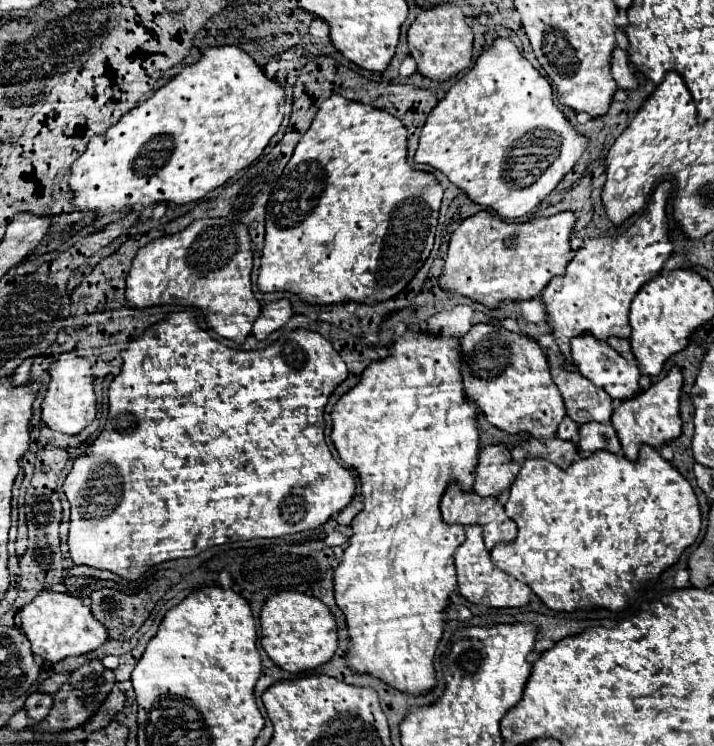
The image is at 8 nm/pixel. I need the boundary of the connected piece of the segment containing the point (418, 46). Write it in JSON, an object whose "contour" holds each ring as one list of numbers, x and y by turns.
{"contour":[[444,4,434,6,430,10,422,10,408,30,408,48,410,56,418,64,418,72,436,82,444,82,472,66,472,40,474,38,466,16,456,4]]}

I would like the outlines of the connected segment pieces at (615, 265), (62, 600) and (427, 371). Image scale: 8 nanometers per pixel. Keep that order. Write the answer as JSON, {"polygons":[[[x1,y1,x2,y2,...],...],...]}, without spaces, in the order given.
{"polygons":[[[662,182,650,196,646,210,640,218,616,238,590,238,576,252,574,260,568,264,566,274,552,278,542,292,542,302,546,306,548,324,554,332,560,354,572,364,570,340,574,336,590,334,600,342,610,336,630,338,628,312,634,296,642,284,650,282,660,274,664,262,672,256,672,242,666,218,666,200,670,196,670,182]],[[42,590,28,606,22,608,20,614,22,614,22,632,30,640,32,652,50,664,56,664,68,656,82,656,94,652,108,640,106,628,102,628,102,624,94,620,90,612,88,598]],[[406,332,398,342,392,346,392,356,380,362,370,364,362,372,362,380,348,392,344,394,338,404,332,410,332,442,338,450,340,460,358,472,360,484,362,484,362,498,364,498,364,508,362,512,354,518,352,522,352,538,348,546,344,548,344,556,340,564,334,570,334,598,338,608,346,616,346,626,348,626,348,640,350,648,346,654,346,660,350,664,352,672,358,674,370,674,386,684,390,684,394,690,408,692,412,696,422,696,428,694,436,686,436,674,434,674,434,654,438,648,438,642,444,632,444,612,450,606,450,594,458,590,458,580,456,580,456,570,454,570,454,550,462,544,464,540,464,528,460,526,448,526,442,522,440,516,440,498,446,492,446,488,452,482,458,482,460,486,466,486,468,472,466,470,476,470,478,464,478,430,476,430,476,412,478,408,464,398,464,388,462,388,462,376,460,376,460,366,462,366,462,356,460,356,460,344,454,338,444,338,444,336,432,336,432,334,418,334,412,336]]]}

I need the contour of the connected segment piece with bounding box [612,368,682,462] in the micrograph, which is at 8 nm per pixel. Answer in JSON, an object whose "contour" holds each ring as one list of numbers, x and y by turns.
{"contour":[[672,368,666,378,652,384,650,390,640,392,636,398,624,400,612,414,612,426,618,432,622,442,624,456,634,462,638,458,640,446,648,444,652,448,660,448,670,440,682,434,682,418,680,418,680,390,682,390,682,372]]}

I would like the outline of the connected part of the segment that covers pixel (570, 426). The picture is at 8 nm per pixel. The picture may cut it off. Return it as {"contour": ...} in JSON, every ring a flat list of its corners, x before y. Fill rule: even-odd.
{"contour":[[566,416,566,418,562,420,562,424,558,426,556,436,562,438,562,440,570,440,570,442,574,440,574,442,576,442,576,438,578,438,578,424]]}

